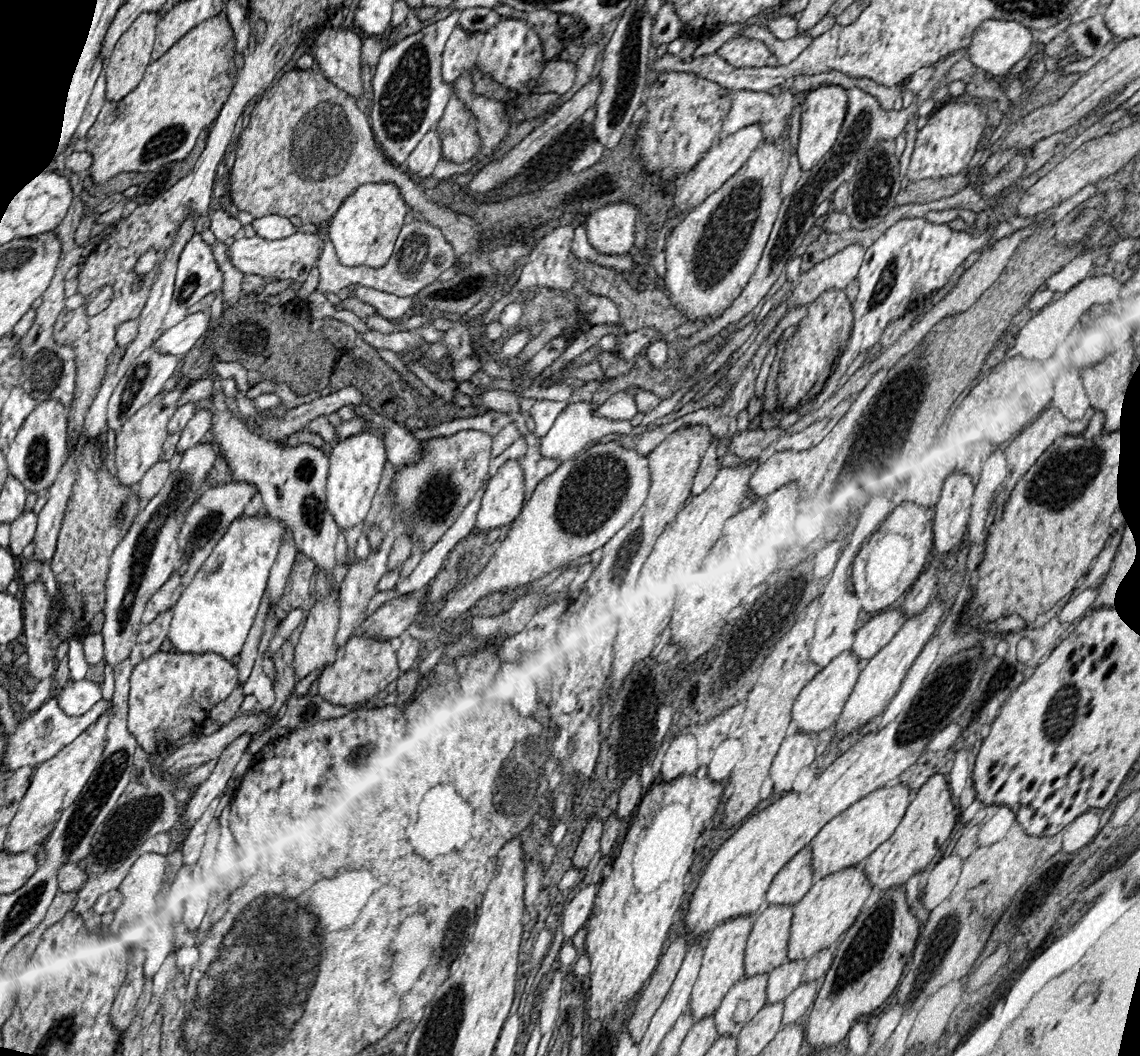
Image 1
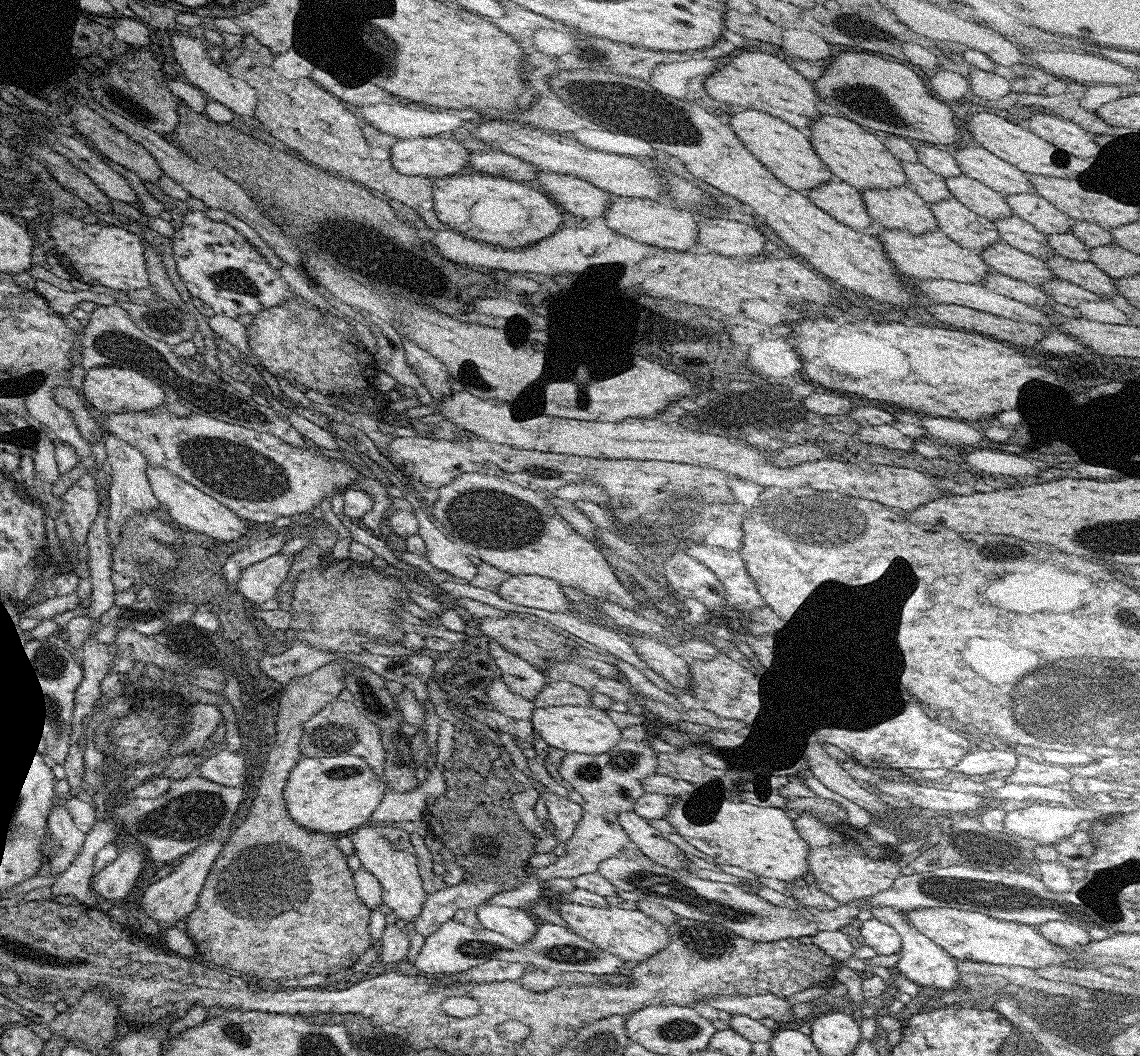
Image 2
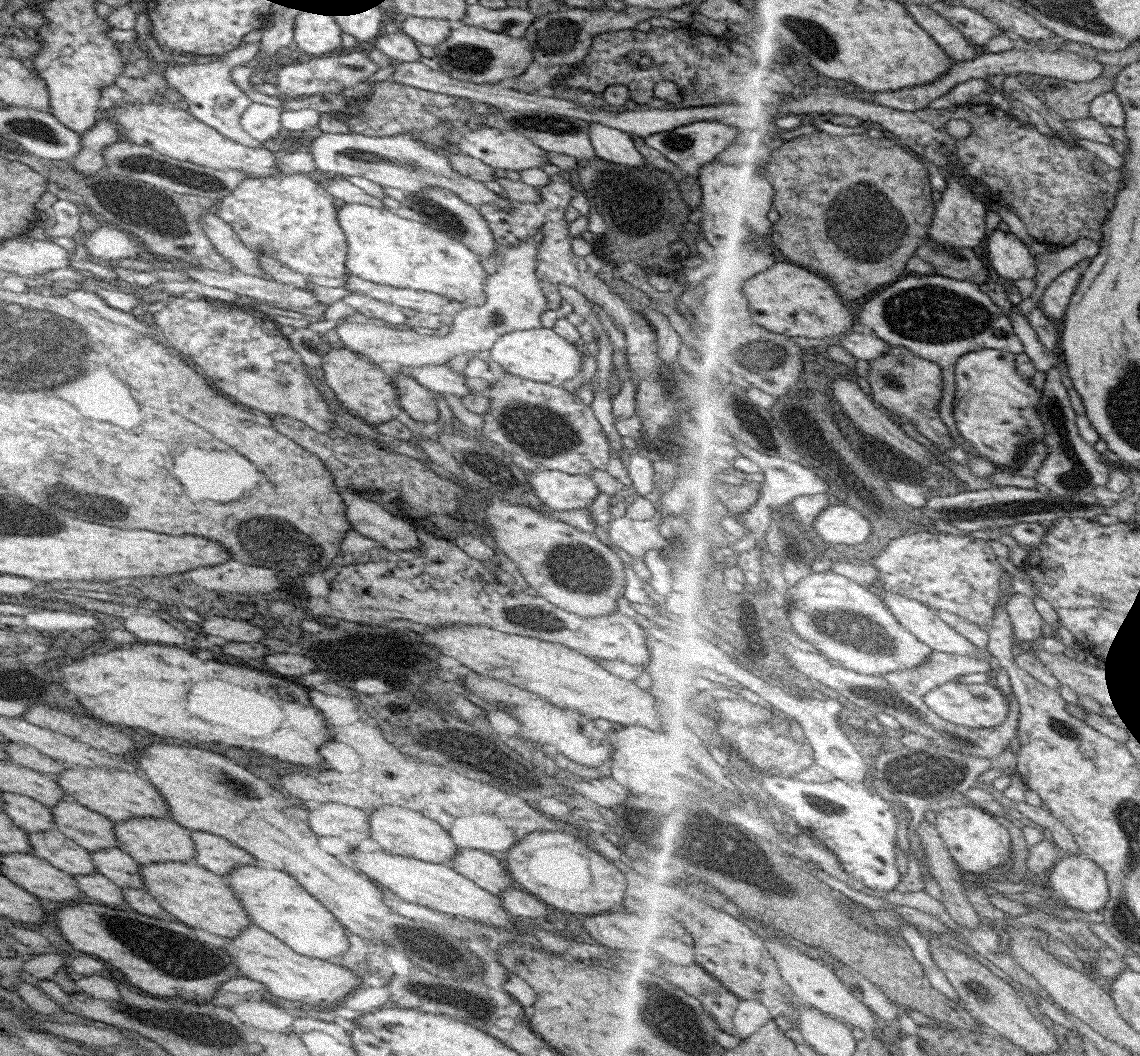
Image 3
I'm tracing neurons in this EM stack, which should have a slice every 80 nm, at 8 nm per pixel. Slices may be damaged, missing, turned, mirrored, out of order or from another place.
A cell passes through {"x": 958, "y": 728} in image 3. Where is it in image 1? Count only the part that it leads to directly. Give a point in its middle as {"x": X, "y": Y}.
{"x": 865, "y": 123}

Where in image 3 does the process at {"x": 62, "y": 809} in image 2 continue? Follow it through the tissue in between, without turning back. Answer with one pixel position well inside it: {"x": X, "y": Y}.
{"x": 1056, "y": 300}

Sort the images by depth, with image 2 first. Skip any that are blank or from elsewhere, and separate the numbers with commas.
2, 1, 3

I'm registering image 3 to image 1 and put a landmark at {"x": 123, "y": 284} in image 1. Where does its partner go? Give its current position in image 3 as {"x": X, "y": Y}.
{"x": 662, "y": 76}

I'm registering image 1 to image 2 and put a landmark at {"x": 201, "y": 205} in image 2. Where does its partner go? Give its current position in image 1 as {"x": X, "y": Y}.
{"x": 964, "y": 257}

